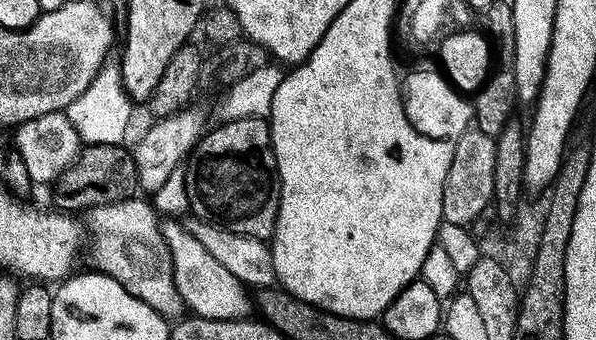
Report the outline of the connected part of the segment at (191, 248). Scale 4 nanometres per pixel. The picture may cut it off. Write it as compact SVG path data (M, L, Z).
M168 220L163 223L162 233L164 243L168 245L168 253L172 256L172 275L182 296L185 307L197 318L209 318L210 320L230 320L231 318L247 318L253 313L254 302L248 299L249 287L243 282L230 276L202 244L198 244L195 236L183 226L179 226L179 221Z

